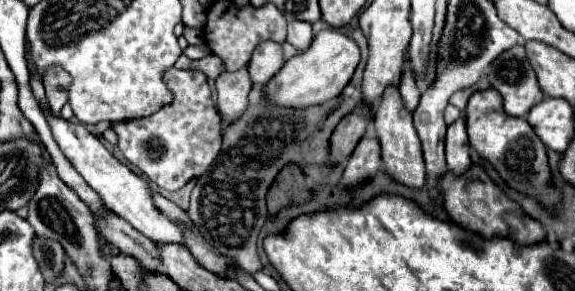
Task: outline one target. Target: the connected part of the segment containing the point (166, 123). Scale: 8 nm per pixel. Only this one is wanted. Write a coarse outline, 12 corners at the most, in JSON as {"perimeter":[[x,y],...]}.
{"perimeter":[[170,68],[174,96],[114,126],[124,158],[180,190],[222,146],[202,72]]}

